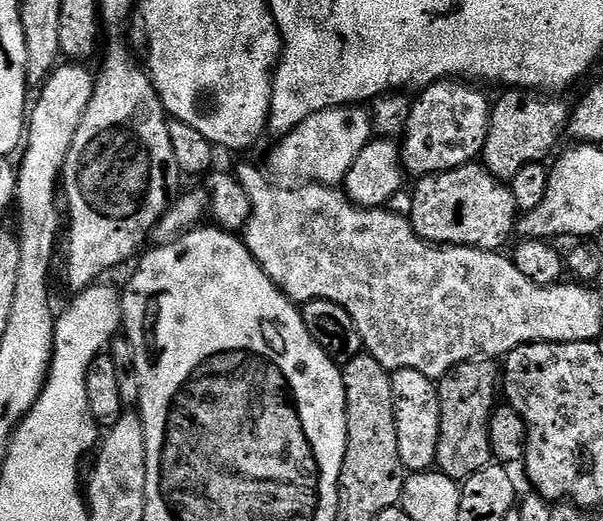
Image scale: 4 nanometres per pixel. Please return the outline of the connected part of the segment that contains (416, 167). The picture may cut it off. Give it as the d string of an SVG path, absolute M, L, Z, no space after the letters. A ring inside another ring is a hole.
M444 80L426 87L420 93L423 95L414 99L407 133L401 139L403 168L408 175L420 179L427 174L449 172L468 166L482 155L493 102L478 88L463 80Z

